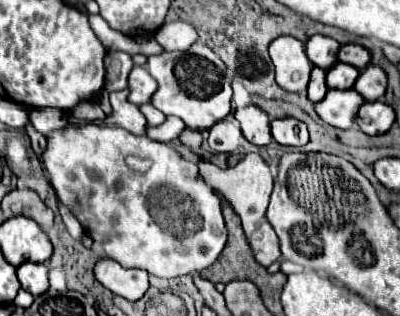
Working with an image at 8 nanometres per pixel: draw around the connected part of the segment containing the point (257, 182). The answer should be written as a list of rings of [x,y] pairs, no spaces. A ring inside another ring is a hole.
[[[249,153],[235,167],[222,169],[211,162],[201,161],[198,168],[200,175],[205,179],[205,183],[209,187],[213,187],[217,193],[221,193],[235,207],[235,213],[243,221],[243,231],[247,235],[247,241],[251,245],[251,251],[253,251],[257,263],[263,265],[263,267],[269,267],[271,263],[279,261],[281,259],[279,239],[277,239],[277,235],[275,235],[275,231],[273,231],[273,227],[271,227],[271,223],[267,221],[267,215],[265,215],[269,195],[271,195],[271,189],[273,189],[273,177],[271,177],[271,171],[265,165],[265,161],[259,155]]]

